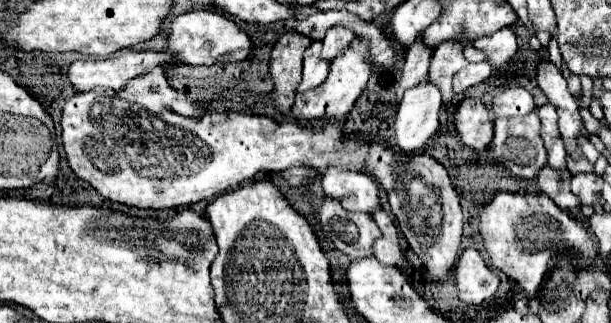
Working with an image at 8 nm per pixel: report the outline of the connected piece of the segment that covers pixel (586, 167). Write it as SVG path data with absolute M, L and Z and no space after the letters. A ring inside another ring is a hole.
M579 152L575 158L567 156L567 168L571 170L571 174L579 174L579 172L593 172L593 166L585 160L585 156Z

